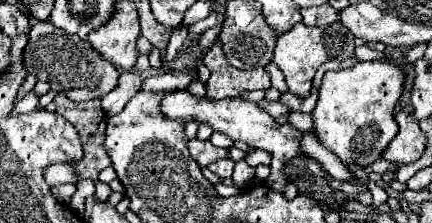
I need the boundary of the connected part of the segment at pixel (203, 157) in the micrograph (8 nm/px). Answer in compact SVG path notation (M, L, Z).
M198 138L188 140L188 150L190 150L192 158L200 164L200 168L208 166L210 162L214 162L218 158L226 158L228 156L228 150L216 148L216 146L212 146L210 140L198 140Z

